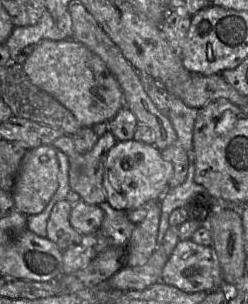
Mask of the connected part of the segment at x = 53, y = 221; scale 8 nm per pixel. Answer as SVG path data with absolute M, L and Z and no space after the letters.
M65 199L58 201L49 216L46 238L62 251L80 245L82 235L75 231L69 222L72 205Z

